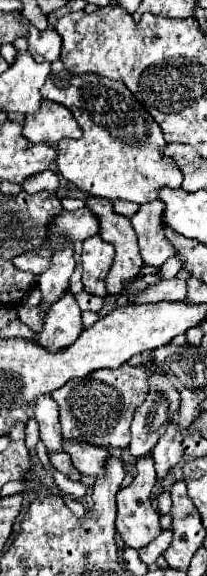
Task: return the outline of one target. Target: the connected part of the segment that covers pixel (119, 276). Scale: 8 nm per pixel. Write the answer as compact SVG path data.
M86 199L86 207L96 211L100 219L100 237L112 245L116 245L116 259L112 271L106 279L108 295L116 297L124 293L126 283L134 281L144 267L144 261L138 251L136 233L128 217L122 217L112 211L112 203L106 199Z

